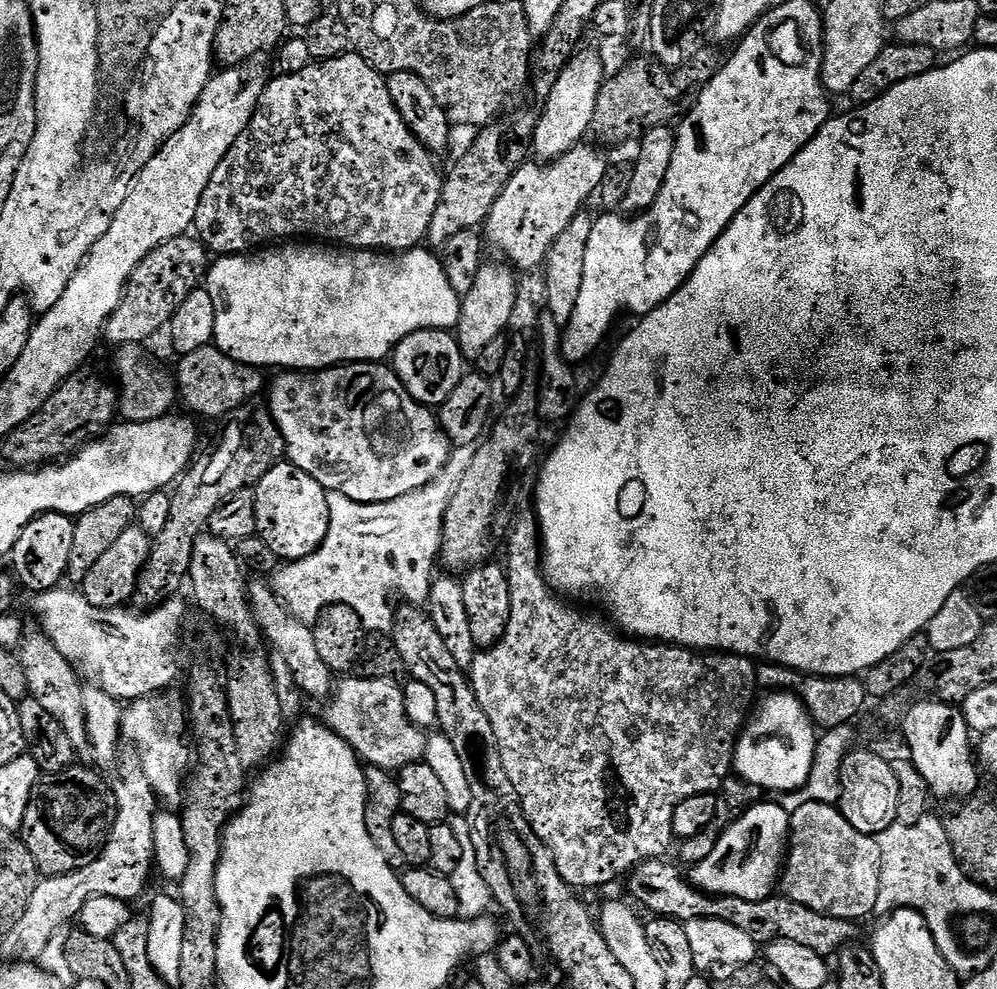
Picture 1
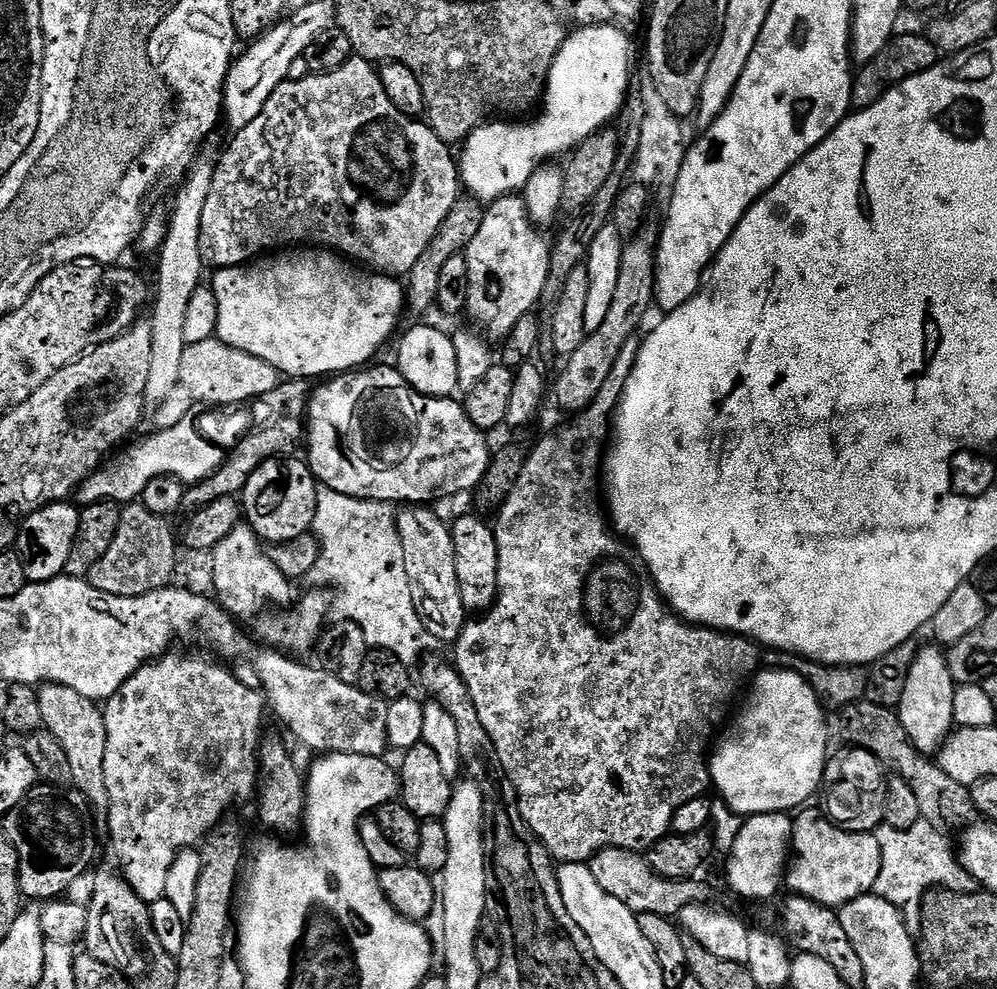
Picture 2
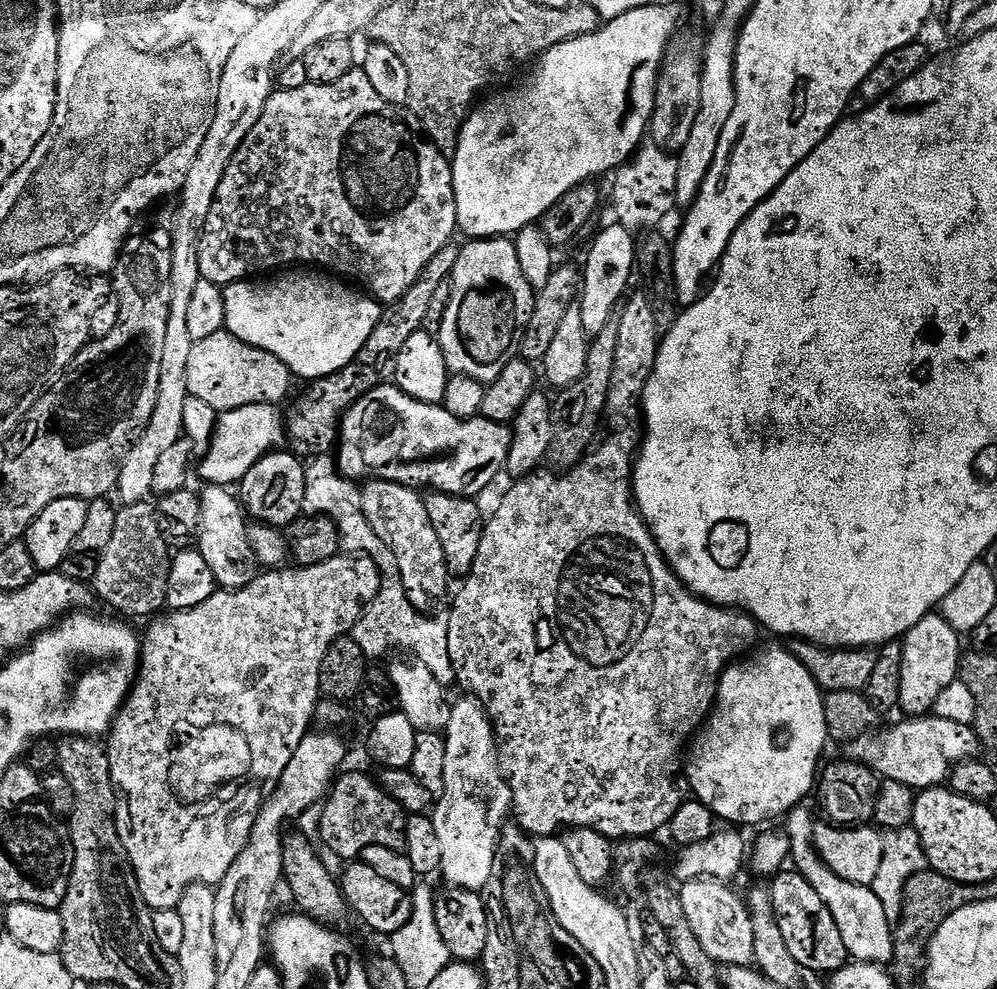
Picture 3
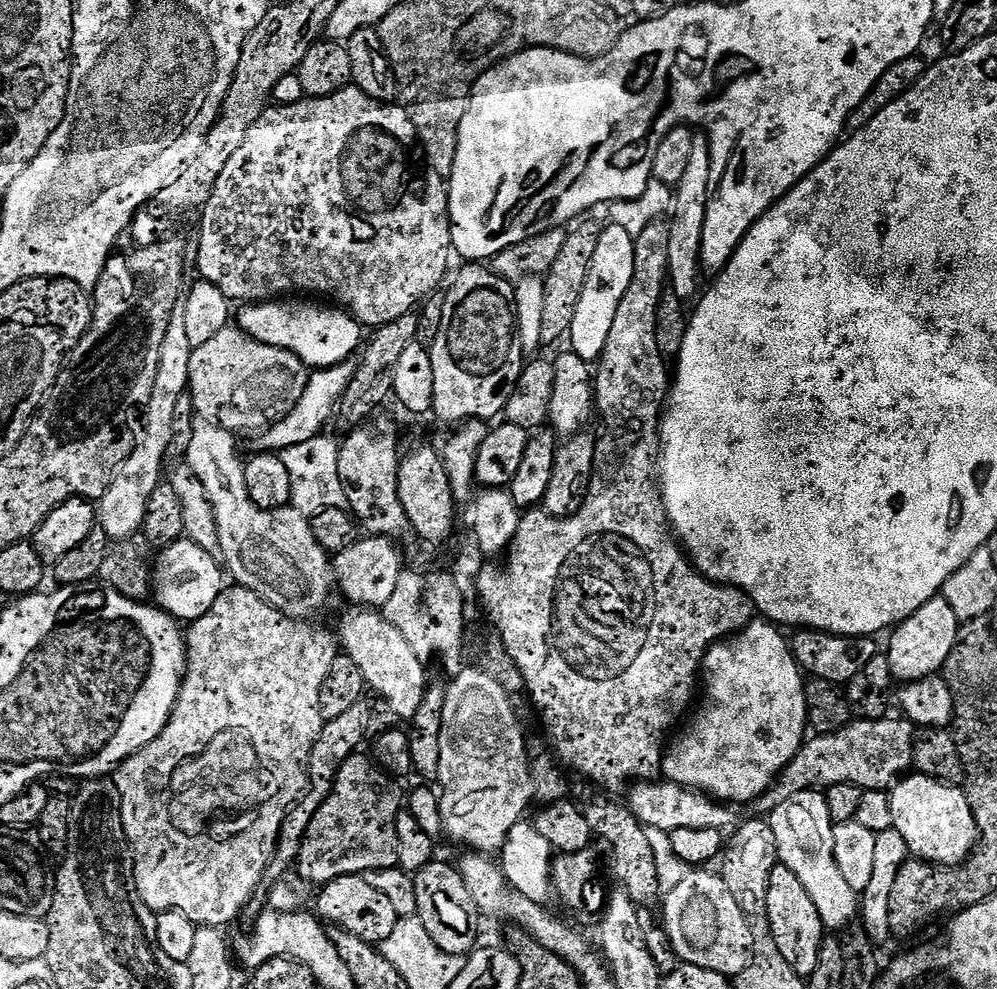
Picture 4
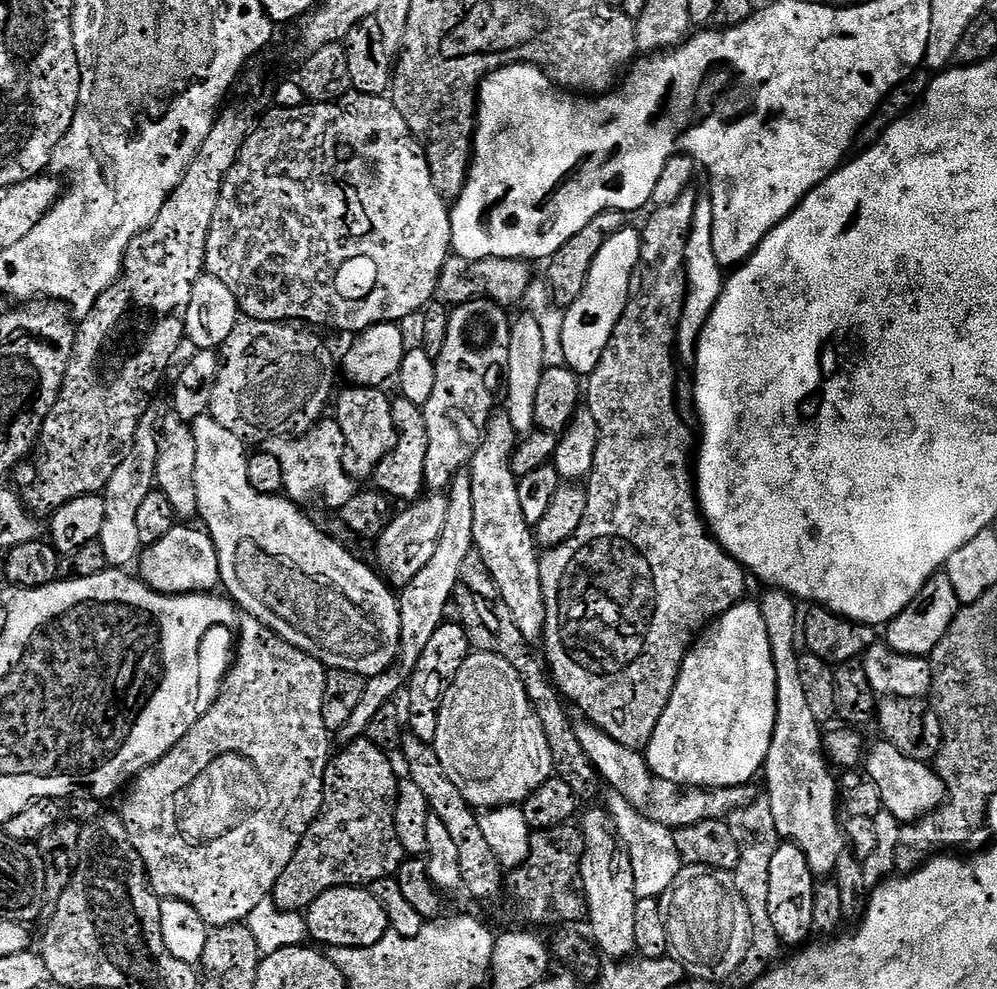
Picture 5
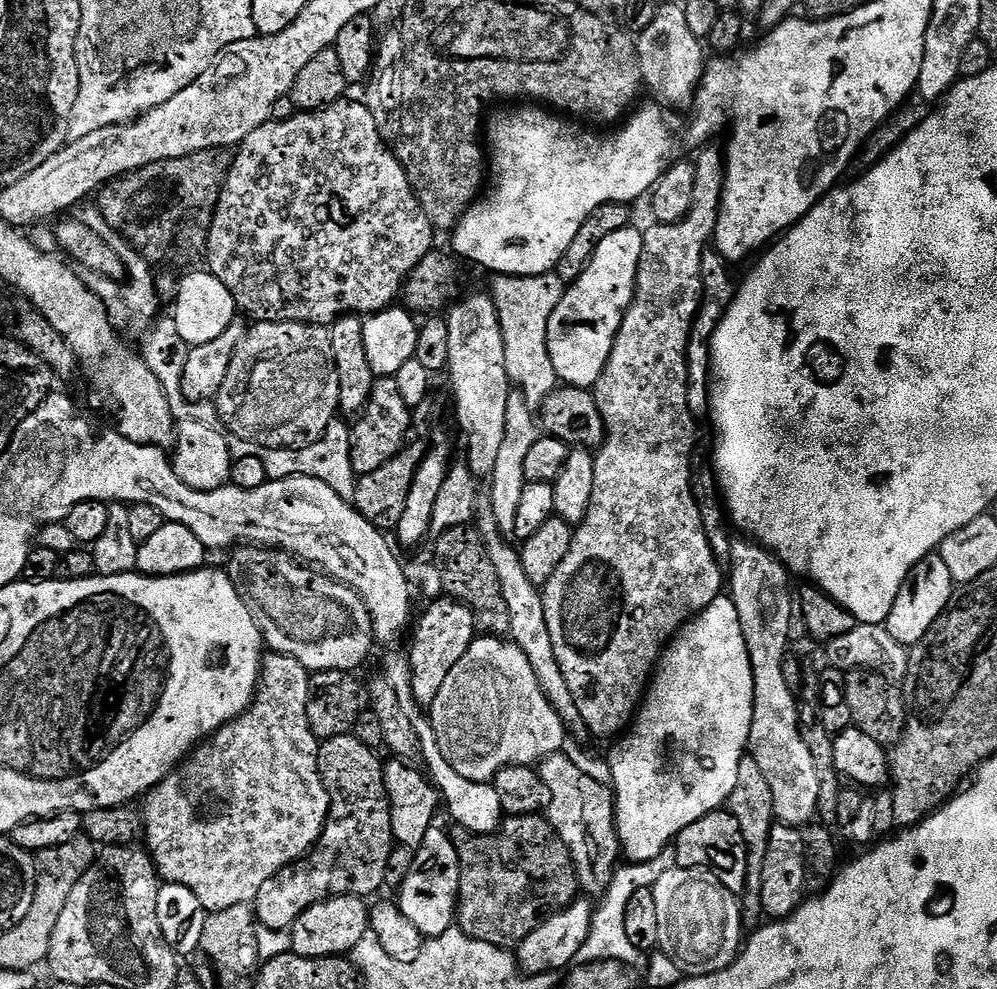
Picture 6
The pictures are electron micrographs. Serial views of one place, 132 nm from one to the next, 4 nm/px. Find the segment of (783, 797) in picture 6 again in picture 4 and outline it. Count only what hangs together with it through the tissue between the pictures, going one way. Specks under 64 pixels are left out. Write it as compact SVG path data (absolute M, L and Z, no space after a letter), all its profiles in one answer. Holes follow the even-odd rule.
M809 790L786 798L772 815L767 817L778 842L779 863L794 870L798 882L806 886L806 894L818 906L825 929L843 930L857 919L862 908L861 897L850 888L846 878L839 869L834 850L834 830L825 793L820 790ZM837 928L837 929L834 929Z

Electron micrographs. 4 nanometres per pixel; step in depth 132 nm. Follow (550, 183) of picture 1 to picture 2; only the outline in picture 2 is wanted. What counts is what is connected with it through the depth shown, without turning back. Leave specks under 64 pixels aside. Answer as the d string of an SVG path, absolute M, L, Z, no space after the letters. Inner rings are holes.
M513 194L511 196L501 196L493 199L492 205L487 205L484 217L482 218L482 226L478 226L478 234L474 234L474 242L470 242L470 246L466 250L466 266L468 267L468 297L466 298L466 316L469 316L474 323L475 327L479 329L481 333L489 341L502 342L510 334L510 330L514 330L516 325L523 316L529 315L535 309L536 303L539 300L539 295L542 294L542 286L546 283L547 274L550 269L550 258L552 244L547 240L544 241L544 236L539 227L536 227L532 223L532 219L528 216L528 208L524 204L523 199L519 195Z

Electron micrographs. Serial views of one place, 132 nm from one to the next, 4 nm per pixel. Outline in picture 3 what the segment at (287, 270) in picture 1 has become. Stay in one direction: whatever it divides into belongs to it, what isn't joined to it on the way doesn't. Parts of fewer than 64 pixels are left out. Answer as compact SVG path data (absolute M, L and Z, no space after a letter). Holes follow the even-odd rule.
M288 270L285 272L288 272L285 276L276 276L273 280L249 278L227 285L224 288L224 305L226 306L224 327L227 332L234 334L251 348L274 354L274 358L281 360L293 377L300 379L301 376L304 382L321 380L323 376L329 376L345 368L358 354L358 350L366 346L366 338L374 334L374 326L378 326L380 321L382 305L380 301L357 290L351 283L327 271Z

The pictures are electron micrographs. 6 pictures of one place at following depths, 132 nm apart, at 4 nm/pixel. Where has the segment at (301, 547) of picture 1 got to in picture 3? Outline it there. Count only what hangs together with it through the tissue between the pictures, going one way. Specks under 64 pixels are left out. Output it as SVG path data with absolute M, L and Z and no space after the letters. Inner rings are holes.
M273 450L258 462L254 462L254 466L250 466L250 474L246 474L246 478L240 481L238 492L242 497L247 515L253 521L271 524L274 528L284 530L289 524L294 523L304 511L306 464L301 457L291 451L280 451Z

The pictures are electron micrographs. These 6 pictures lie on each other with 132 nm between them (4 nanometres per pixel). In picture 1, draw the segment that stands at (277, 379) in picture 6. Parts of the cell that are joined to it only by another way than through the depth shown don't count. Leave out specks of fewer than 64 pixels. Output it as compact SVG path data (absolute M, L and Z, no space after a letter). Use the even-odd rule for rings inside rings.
M199 348L183 353L179 359L180 365L174 368L174 379L178 385L179 399L188 403L189 413L227 418L247 400L255 400L265 391L265 373L261 369L230 358L221 348Z

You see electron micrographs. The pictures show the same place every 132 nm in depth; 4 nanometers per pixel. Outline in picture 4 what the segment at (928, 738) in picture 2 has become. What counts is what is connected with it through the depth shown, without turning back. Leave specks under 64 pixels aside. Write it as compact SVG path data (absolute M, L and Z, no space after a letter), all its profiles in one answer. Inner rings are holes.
M943 594L930 598L926 606L918 606L918 610L895 625L887 637L886 655L893 677L900 682L911 682L937 675L943 669L946 658L950 658L950 650L954 650L961 623Z

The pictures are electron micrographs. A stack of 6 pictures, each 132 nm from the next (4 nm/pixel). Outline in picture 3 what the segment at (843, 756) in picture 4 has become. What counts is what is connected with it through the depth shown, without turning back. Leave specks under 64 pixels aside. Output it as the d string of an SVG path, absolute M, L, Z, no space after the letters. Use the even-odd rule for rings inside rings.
M934 714L904 718L901 724L896 724L885 732L880 731L859 736L847 745L847 759L864 764L881 781L893 780L913 790L943 785L956 765L963 760L973 759L981 751L975 727L949 722Z

